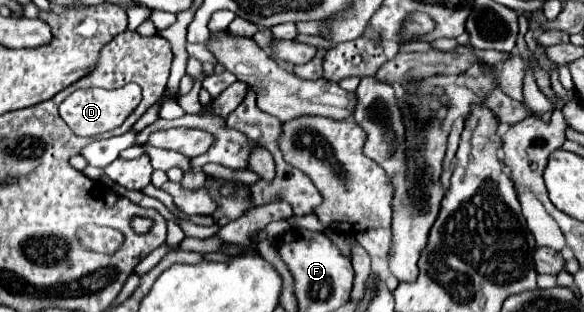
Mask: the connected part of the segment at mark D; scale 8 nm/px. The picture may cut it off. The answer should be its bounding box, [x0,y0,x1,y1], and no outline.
[61,83,142,135]

